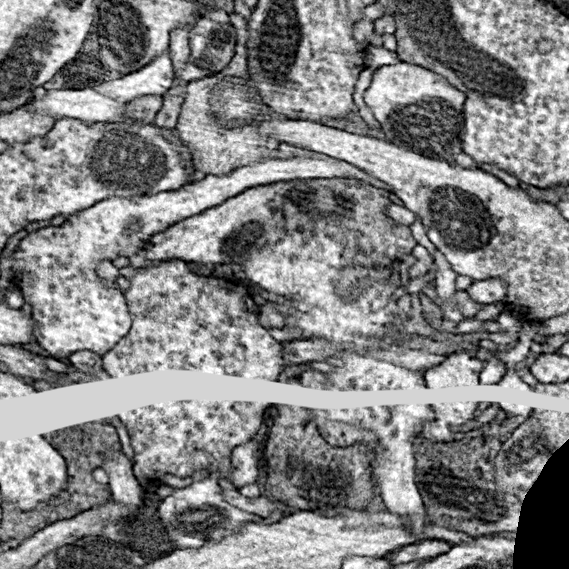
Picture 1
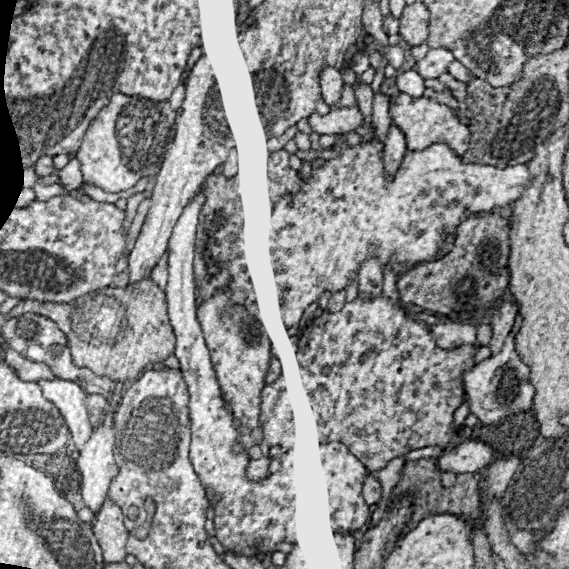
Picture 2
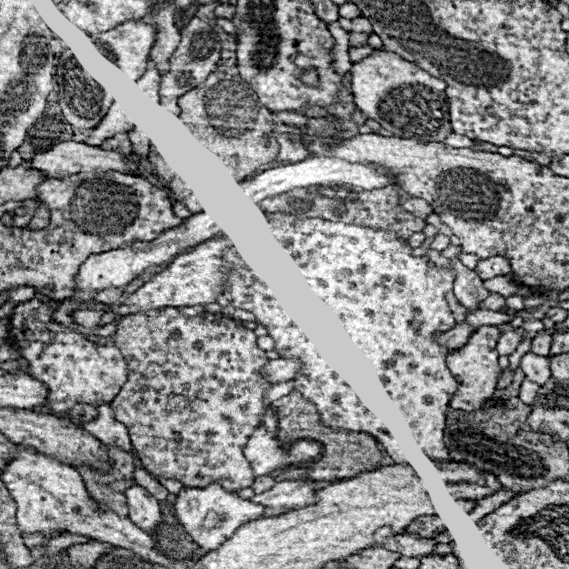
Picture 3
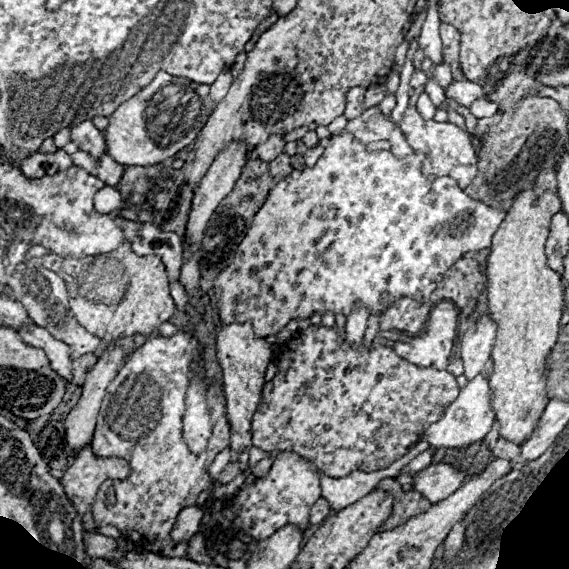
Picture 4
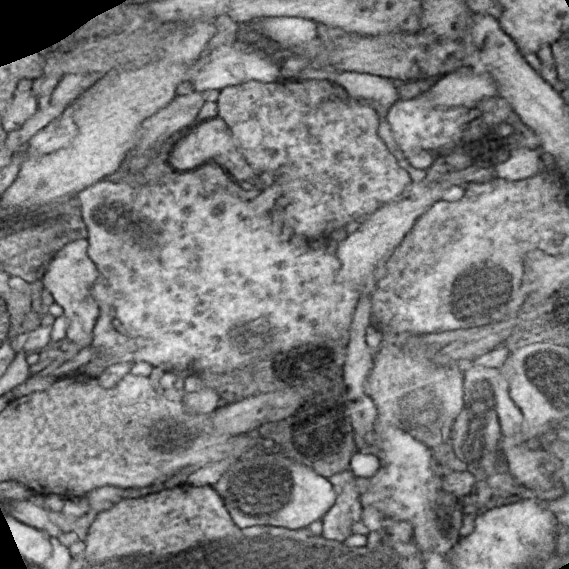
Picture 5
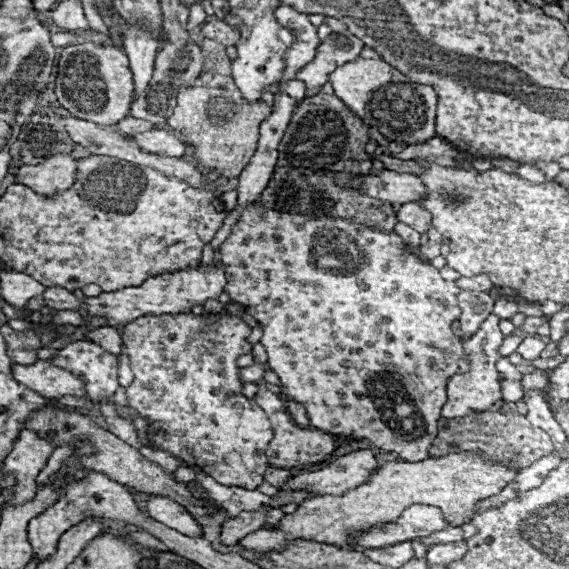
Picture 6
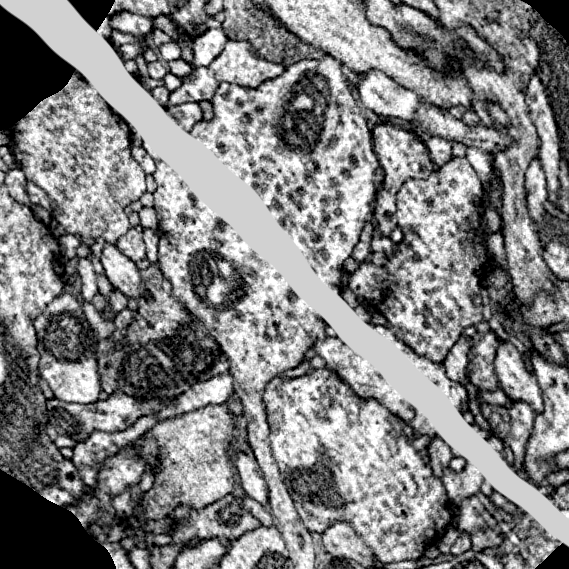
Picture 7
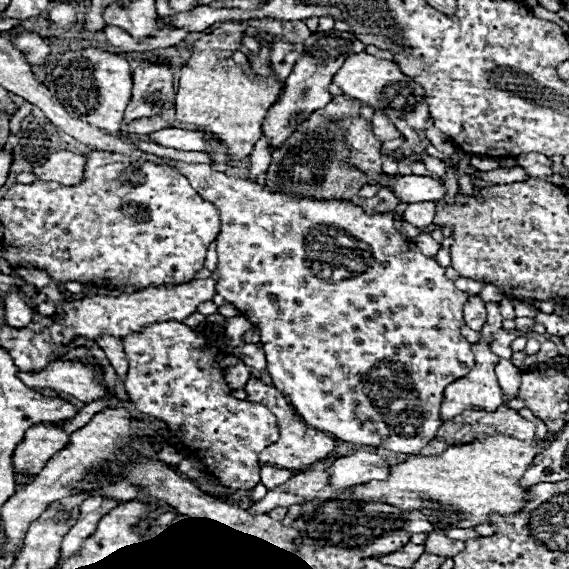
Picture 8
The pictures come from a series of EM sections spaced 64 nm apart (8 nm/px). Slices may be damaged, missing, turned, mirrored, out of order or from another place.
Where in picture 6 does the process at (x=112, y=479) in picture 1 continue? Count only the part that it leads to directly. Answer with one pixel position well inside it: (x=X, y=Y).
(x=169, y=512)

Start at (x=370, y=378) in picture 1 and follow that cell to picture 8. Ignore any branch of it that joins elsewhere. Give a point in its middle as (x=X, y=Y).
(x=324, y=340)

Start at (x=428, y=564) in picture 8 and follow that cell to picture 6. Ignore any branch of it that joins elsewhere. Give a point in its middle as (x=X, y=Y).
(x=417, y=568)

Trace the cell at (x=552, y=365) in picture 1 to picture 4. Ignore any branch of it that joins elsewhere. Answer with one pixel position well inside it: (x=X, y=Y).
(x=451, y=38)

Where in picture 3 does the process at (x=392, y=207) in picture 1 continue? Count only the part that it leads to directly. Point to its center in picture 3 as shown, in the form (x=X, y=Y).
(x=421, y=209)

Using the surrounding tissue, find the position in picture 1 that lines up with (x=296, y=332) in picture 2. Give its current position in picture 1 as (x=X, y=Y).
(x=237, y=276)

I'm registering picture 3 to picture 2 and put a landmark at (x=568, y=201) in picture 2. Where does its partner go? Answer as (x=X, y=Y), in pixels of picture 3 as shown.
(x=415, y=523)

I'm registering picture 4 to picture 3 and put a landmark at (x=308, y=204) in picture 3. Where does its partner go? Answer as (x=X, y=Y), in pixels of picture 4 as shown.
(x=224, y=250)

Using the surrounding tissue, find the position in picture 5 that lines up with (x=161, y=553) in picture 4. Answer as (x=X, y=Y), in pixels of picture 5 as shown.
(x=554, y=162)

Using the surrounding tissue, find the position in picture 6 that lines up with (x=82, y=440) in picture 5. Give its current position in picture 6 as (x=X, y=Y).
(x=535, y=236)

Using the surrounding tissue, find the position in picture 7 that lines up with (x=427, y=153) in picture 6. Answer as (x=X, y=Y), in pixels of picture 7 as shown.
(x=84, y=279)

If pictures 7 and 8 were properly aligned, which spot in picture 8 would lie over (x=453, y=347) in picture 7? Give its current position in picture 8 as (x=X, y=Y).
(x=123, y=353)

